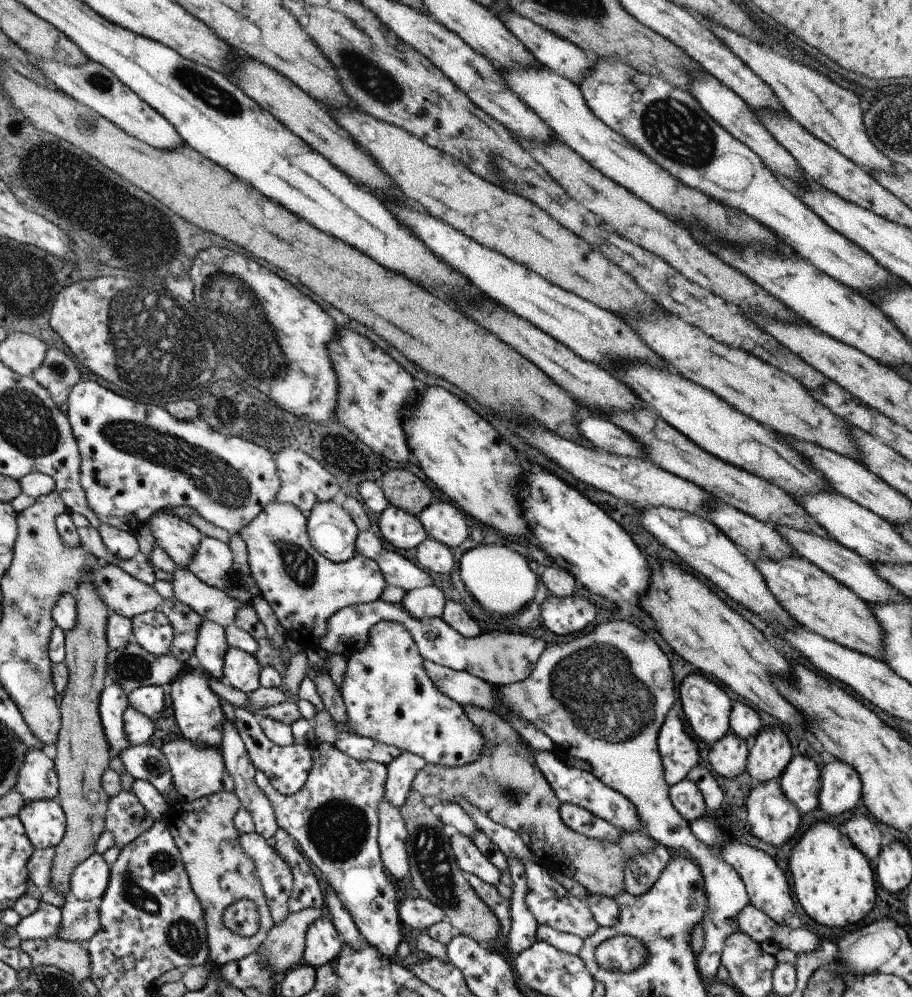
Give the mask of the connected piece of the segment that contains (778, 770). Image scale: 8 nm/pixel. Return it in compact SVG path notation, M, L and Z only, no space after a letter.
M766 726L749 749L745 771L756 783L780 779L792 758L792 745L786 733L777 726Z

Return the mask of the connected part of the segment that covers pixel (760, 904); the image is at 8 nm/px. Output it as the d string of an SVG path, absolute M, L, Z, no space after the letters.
M732 840L717 850L717 854L724 862L734 867L734 870L740 875L742 882L745 884L746 892L748 892L749 904L752 904L758 910L762 910L778 926L786 926L794 930L801 928L802 922L798 917L796 904L794 904L790 895L788 880L771 856L760 849L744 844L736 844Z

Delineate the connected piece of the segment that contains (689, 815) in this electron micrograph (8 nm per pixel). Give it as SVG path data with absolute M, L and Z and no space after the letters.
M688 779L672 785L669 797L680 816L689 823L708 813L704 795L698 790L697 784Z

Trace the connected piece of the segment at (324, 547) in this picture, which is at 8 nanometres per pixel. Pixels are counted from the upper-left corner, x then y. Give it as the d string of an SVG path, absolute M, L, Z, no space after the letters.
M326 500L317 503L307 515L310 540L322 556L342 563L357 554L356 542L360 529L343 505Z

